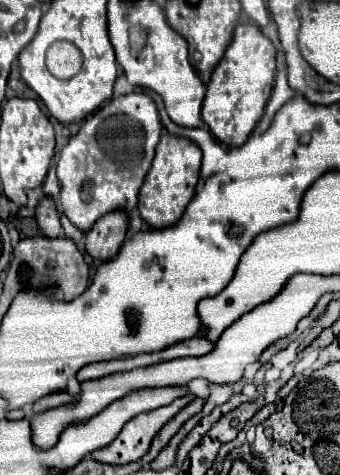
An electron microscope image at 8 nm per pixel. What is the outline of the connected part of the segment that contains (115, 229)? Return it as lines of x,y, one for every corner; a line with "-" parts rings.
111,211
101,217
85,237
85,251
99,261
109,261
119,253
127,233
127,213

